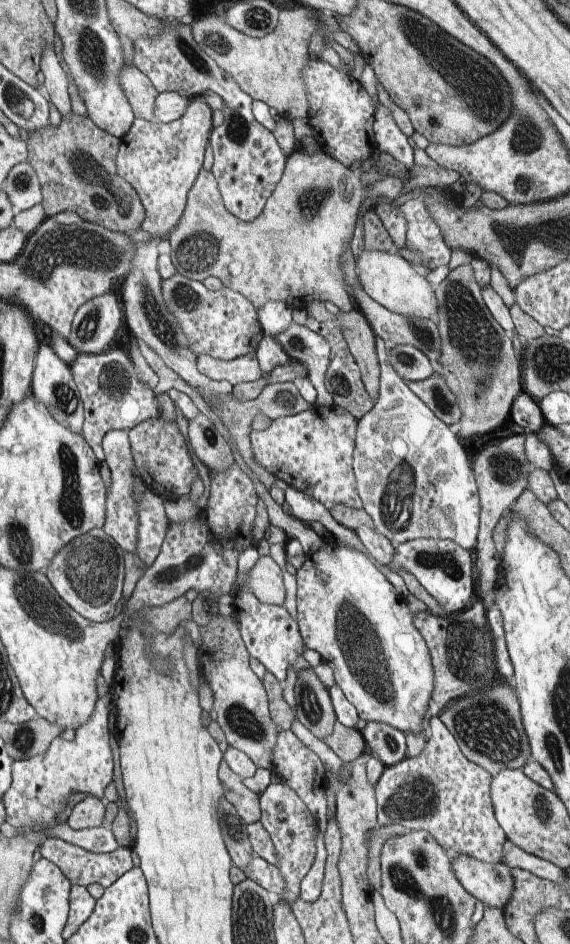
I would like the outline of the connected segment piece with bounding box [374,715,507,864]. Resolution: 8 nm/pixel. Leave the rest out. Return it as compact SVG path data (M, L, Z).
M433 715L430 734L418 756L386 767L374 787L377 800L377 825L398 824L409 830L430 832L450 860L470 856L478 862L502 863L506 834L498 825L490 798L493 775L462 755L456 738Z

